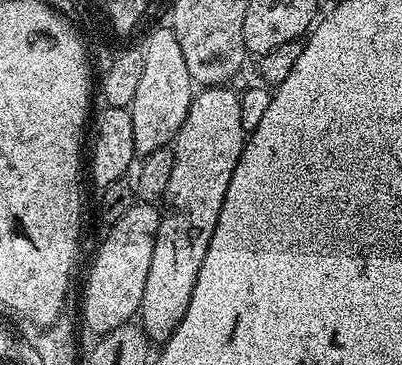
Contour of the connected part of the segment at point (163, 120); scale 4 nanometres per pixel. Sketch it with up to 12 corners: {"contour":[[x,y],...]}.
{"contour":[[157,33],[131,107],[141,156],[187,120],[193,77],[173,37]]}

